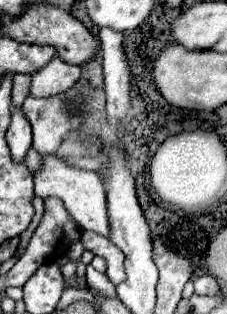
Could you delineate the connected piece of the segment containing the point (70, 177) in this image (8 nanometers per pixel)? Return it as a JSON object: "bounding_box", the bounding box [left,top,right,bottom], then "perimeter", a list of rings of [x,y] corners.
{"bounding_box":[34,157,110,237],"perimeter":[[[46,157],[42,169],[34,175],[34,191],[38,197],[58,197],[62,199],[66,211],[76,219],[76,223],[84,231],[96,231],[104,237],[110,237],[110,221],[108,221],[108,207],[106,207],[106,191],[104,183],[96,173],[92,171],[82,171],[82,169],[72,169],[64,163],[60,157]]]}

